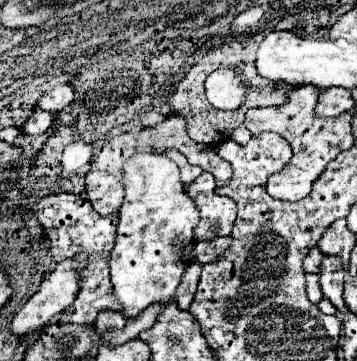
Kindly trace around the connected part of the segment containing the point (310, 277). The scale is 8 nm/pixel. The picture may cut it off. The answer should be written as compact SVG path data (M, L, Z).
M305 274L305 280L307 280L307 298L317 304L323 294L321 294L321 288L319 288L319 276L317 274Z

